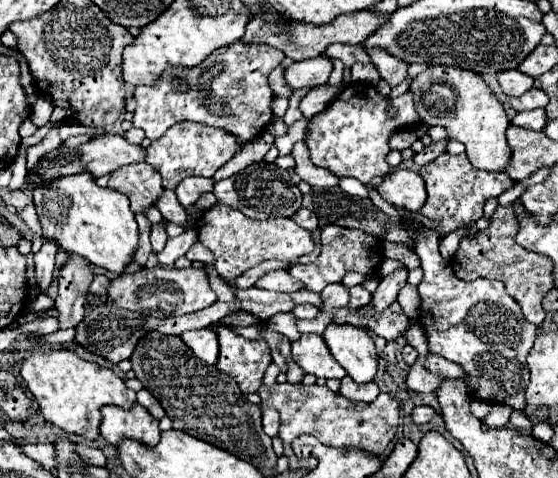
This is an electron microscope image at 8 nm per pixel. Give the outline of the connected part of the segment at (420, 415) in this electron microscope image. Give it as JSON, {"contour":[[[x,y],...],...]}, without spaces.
{"contour":[[[419,405],[419,407],[415,407],[413,409],[413,421],[417,423],[417,425],[425,425],[425,423],[429,423],[433,417],[435,417],[437,413],[435,413],[435,409],[433,407],[429,407],[429,405]]]}

